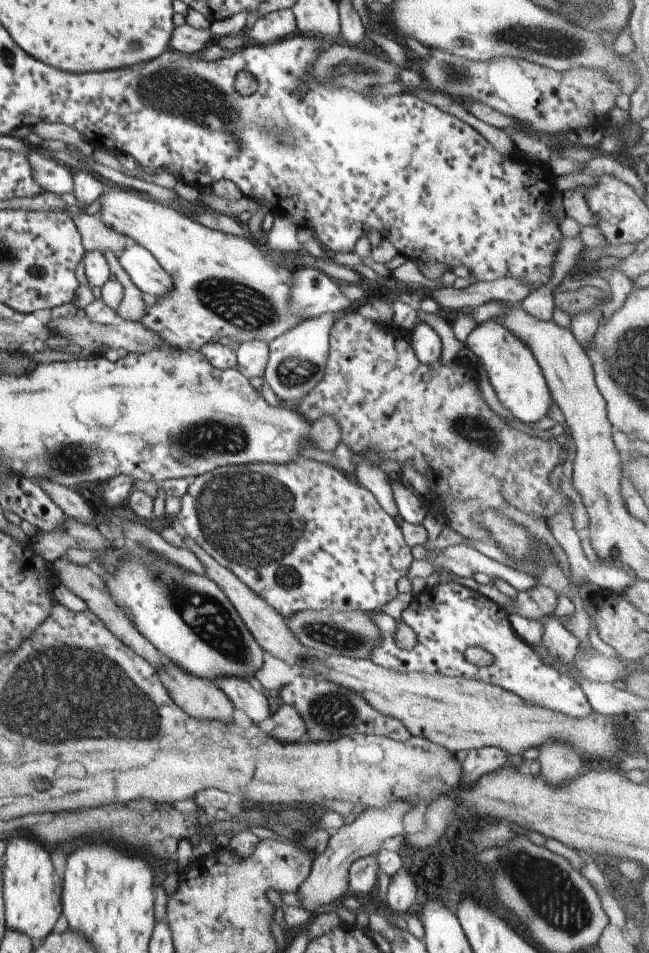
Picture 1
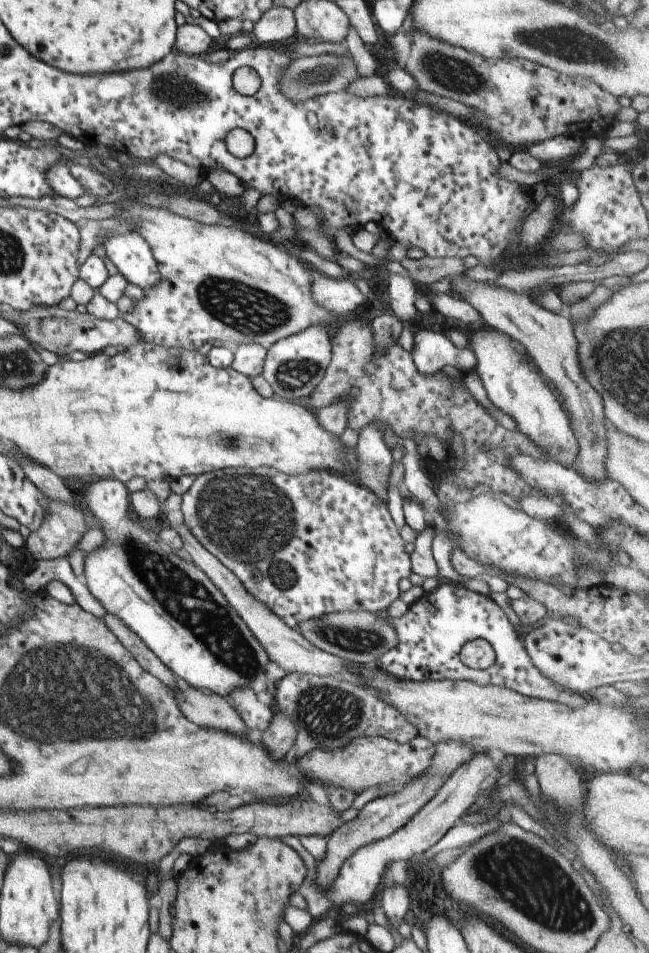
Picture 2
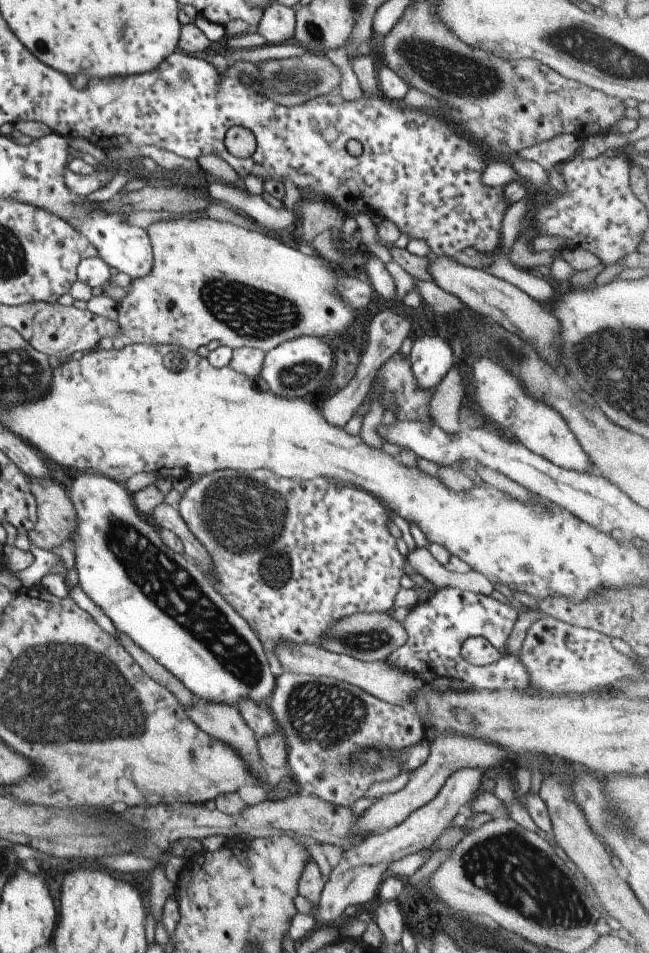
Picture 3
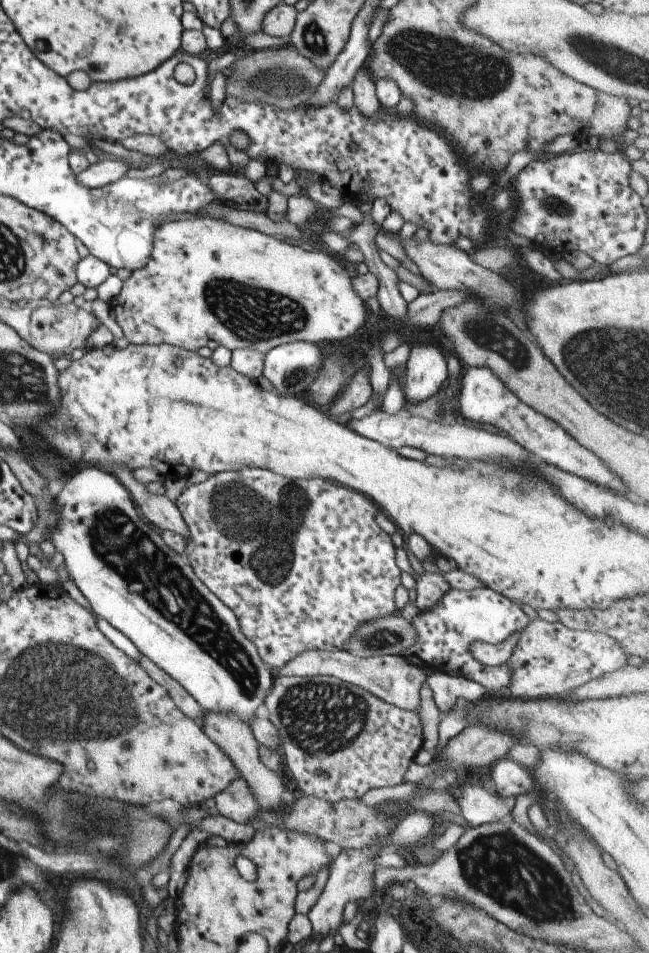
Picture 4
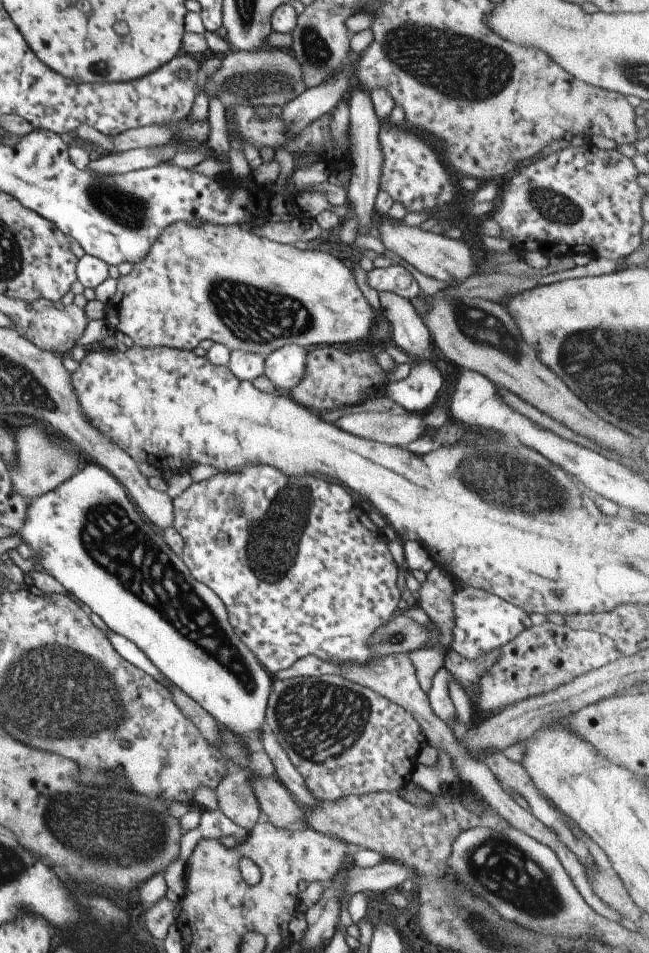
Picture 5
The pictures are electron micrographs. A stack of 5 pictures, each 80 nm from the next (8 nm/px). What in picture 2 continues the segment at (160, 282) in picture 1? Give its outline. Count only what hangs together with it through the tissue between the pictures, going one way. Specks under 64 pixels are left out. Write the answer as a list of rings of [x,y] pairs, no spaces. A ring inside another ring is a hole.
[[[136,231],[117,234],[103,244],[119,273],[144,291],[158,284],[161,274],[149,244]]]

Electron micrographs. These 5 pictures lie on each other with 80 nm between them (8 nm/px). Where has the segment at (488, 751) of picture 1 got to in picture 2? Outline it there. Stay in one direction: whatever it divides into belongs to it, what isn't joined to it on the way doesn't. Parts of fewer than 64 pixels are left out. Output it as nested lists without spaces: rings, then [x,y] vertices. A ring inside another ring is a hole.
[[[476,751],[464,761],[438,789],[438,792],[400,829],[388,838],[359,848],[341,866],[338,878],[324,894],[333,904],[342,908],[344,903],[364,904],[376,895],[381,885],[386,864],[391,860],[408,860],[420,857],[436,844],[472,806],[487,783],[498,773],[498,763],[488,751]]]

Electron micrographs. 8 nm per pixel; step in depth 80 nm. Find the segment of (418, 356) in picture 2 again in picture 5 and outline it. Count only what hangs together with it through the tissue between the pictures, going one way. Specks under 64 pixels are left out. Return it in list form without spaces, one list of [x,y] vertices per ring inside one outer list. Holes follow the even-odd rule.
[[[415,360],[406,378],[388,383],[386,396],[408,412],[424,415],[436,405],[442,386],[444,376],[434,361]]]

